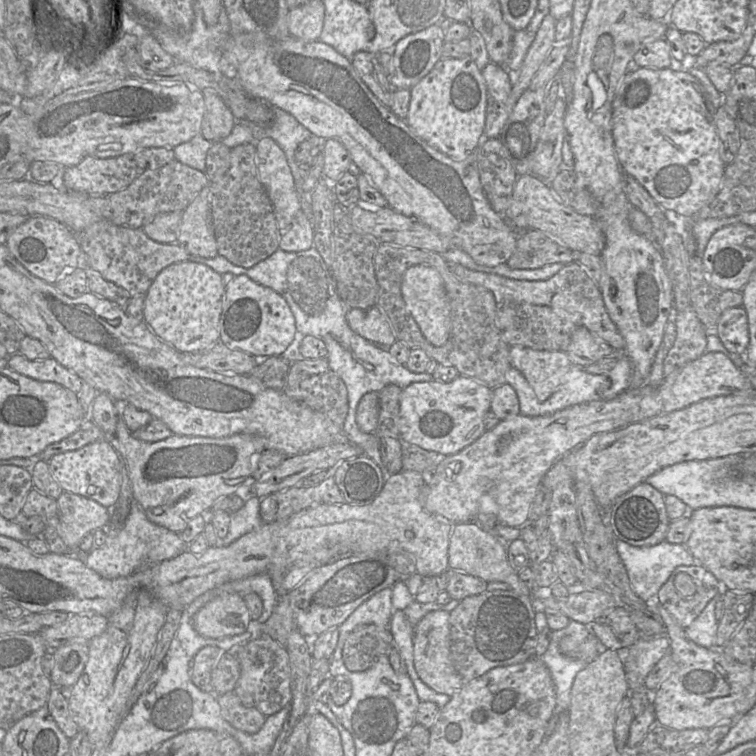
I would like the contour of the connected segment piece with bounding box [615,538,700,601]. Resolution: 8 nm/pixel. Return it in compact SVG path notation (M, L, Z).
M615 538L615 547L627 570L632 591L643 601L655 601L660 588L678 566L700 565L684 544L663 541L653 546L637 547Z

